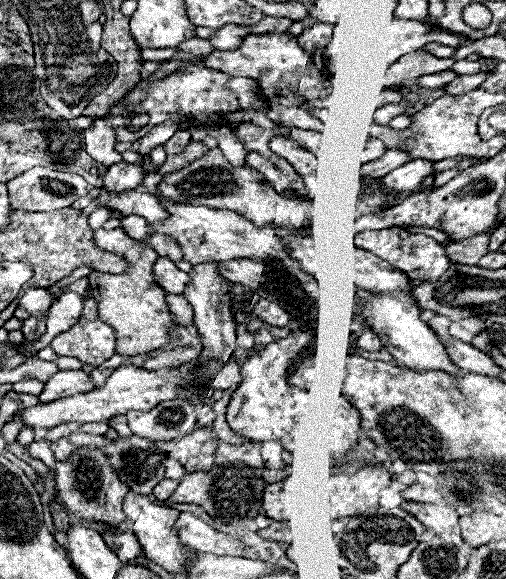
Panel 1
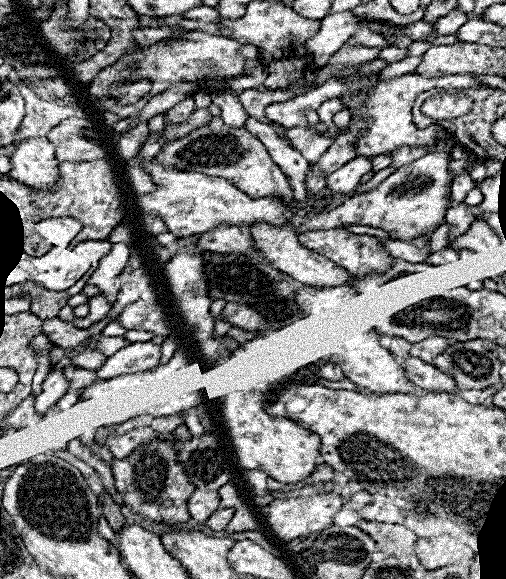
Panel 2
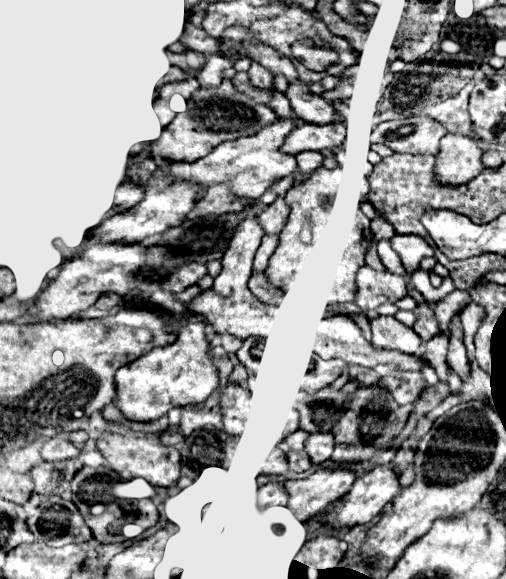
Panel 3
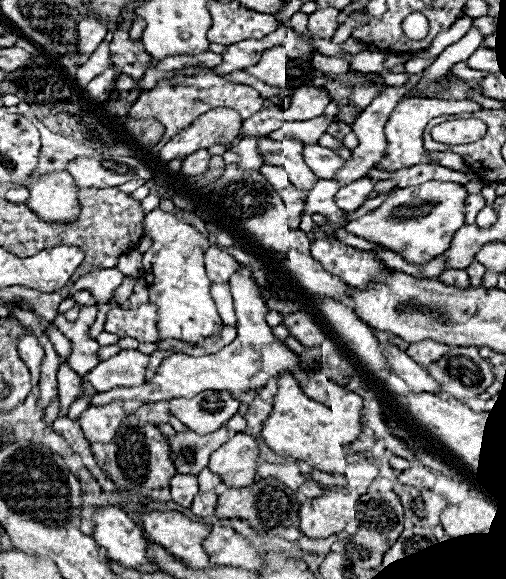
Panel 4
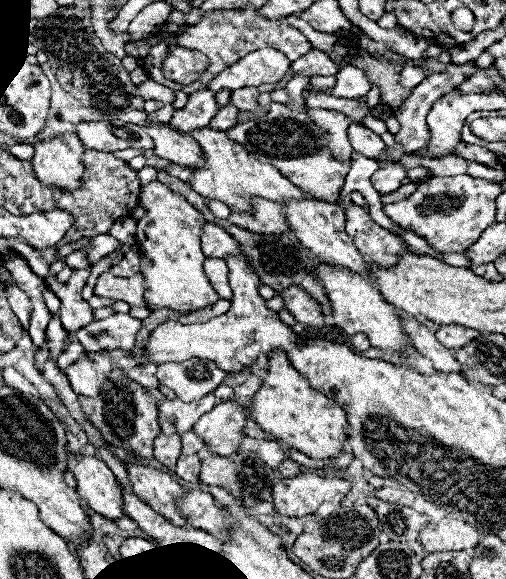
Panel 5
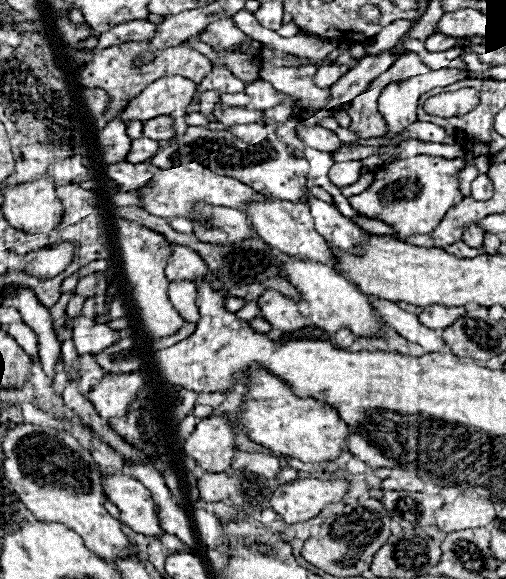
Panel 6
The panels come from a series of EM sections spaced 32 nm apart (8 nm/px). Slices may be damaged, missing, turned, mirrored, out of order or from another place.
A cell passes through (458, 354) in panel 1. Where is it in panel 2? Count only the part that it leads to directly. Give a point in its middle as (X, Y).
(431, 379)

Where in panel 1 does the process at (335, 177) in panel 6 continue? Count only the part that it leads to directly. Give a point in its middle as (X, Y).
(404, 179)

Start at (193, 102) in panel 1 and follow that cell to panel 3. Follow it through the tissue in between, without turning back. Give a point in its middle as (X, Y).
(276, 25)

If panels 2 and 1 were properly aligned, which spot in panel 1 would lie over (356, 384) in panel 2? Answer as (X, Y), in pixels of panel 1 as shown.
(394, 357)

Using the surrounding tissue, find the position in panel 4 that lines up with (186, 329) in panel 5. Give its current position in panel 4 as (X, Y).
(196, 361)

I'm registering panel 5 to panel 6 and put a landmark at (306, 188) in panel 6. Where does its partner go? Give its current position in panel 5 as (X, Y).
(343, 190)

